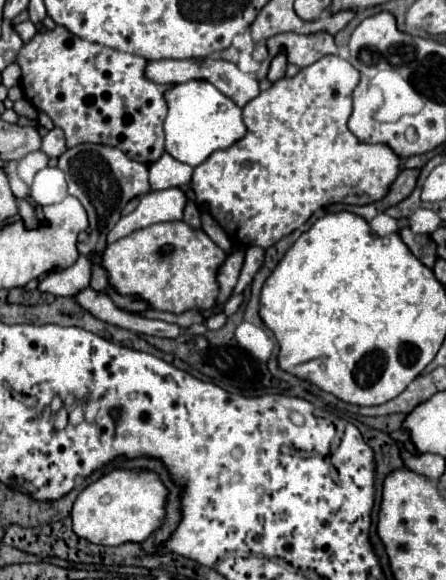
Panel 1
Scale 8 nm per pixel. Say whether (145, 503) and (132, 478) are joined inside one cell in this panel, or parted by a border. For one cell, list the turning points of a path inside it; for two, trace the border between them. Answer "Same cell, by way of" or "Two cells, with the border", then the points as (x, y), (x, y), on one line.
Same cell, by way of (141, 491)

